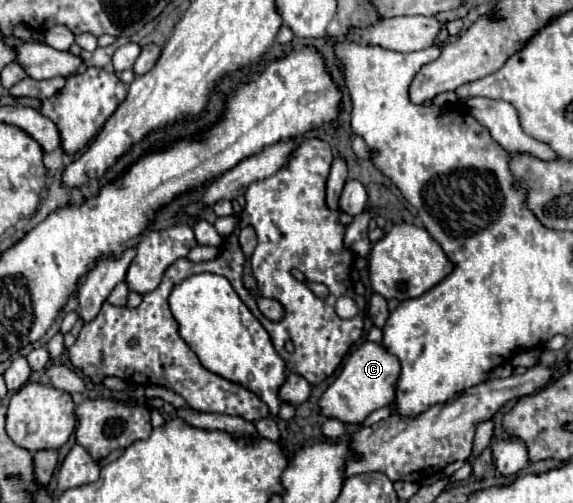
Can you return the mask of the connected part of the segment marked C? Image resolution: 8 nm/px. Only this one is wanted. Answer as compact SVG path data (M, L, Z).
M364 341L350 353L348 361L344 363L340 375L334 383L320 395L318 399L318 413L328 419L340 419L342 423L360 423L372 411L386 407L394 399L394 383L400 373L400 363L388 349L380 343Z

